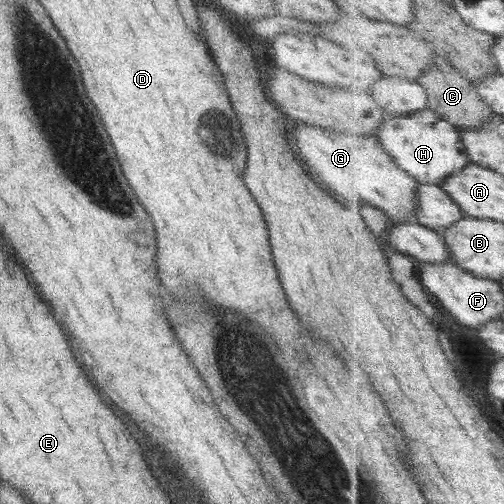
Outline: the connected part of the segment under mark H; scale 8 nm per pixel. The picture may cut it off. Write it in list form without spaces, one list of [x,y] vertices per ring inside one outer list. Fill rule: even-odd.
[[[430,108],[415,110],[405,117],[387,118],[376,132],[376,136],[397,166],[419,183],[440,186],[447,176],[463,170],[466,164],[471,163],[459,128],[447,119],[442,119]]]

